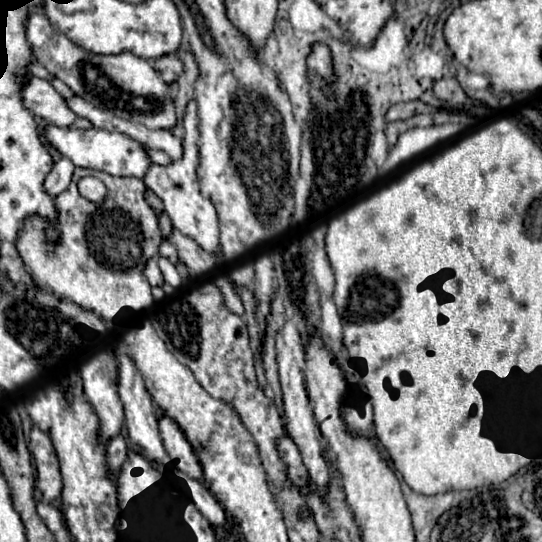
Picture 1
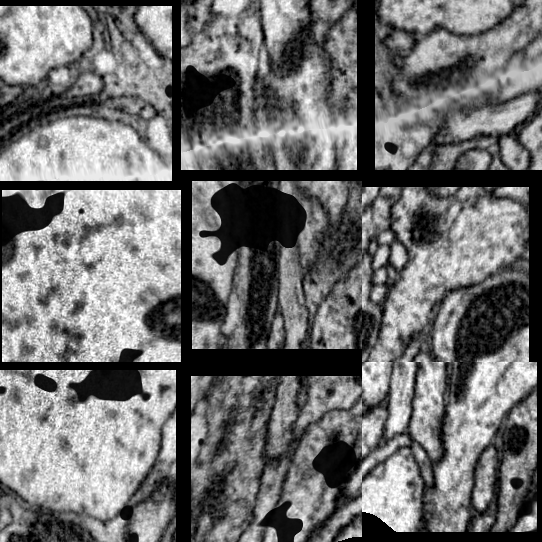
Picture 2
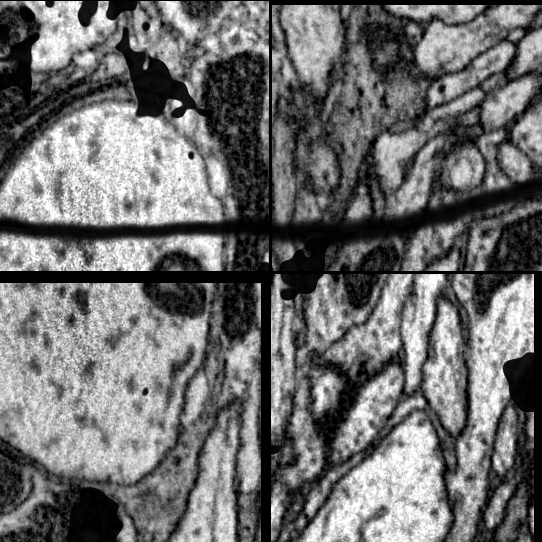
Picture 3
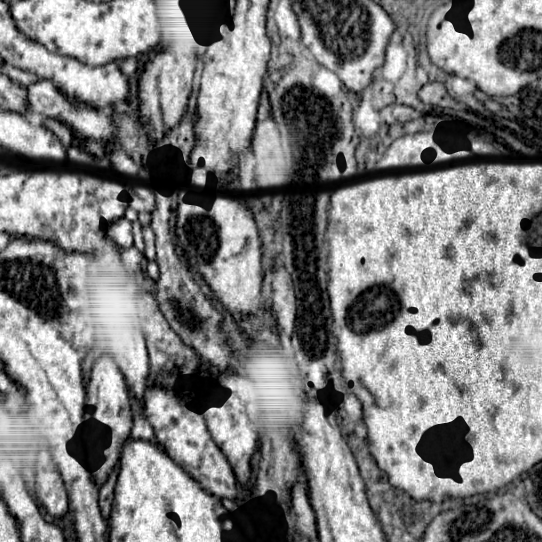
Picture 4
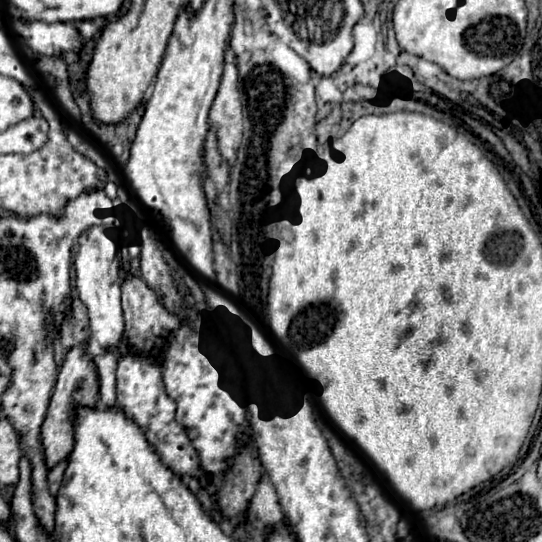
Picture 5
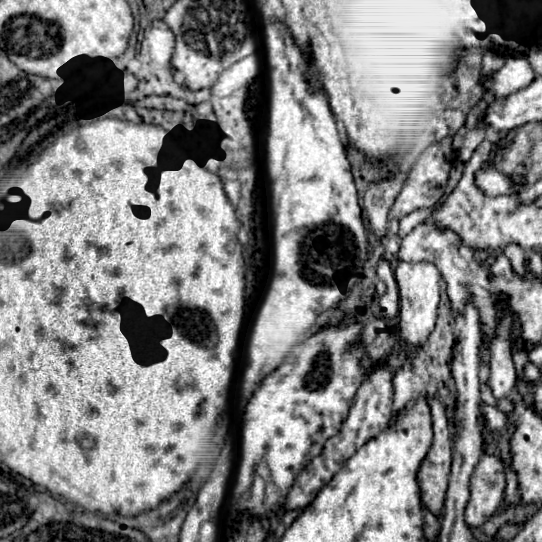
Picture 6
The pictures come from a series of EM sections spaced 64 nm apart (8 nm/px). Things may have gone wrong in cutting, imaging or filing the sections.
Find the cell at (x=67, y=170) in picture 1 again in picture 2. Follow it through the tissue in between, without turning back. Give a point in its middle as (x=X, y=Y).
(x=514, y=155)

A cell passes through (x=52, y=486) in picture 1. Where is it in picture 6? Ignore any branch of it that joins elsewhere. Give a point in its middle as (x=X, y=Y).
(x=488, y=485)

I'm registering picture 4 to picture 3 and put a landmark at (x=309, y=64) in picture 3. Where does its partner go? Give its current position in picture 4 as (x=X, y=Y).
(x=243, y=95)

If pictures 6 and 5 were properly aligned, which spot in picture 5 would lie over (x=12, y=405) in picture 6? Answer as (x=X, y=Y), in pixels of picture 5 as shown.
(x=485, y=415)

